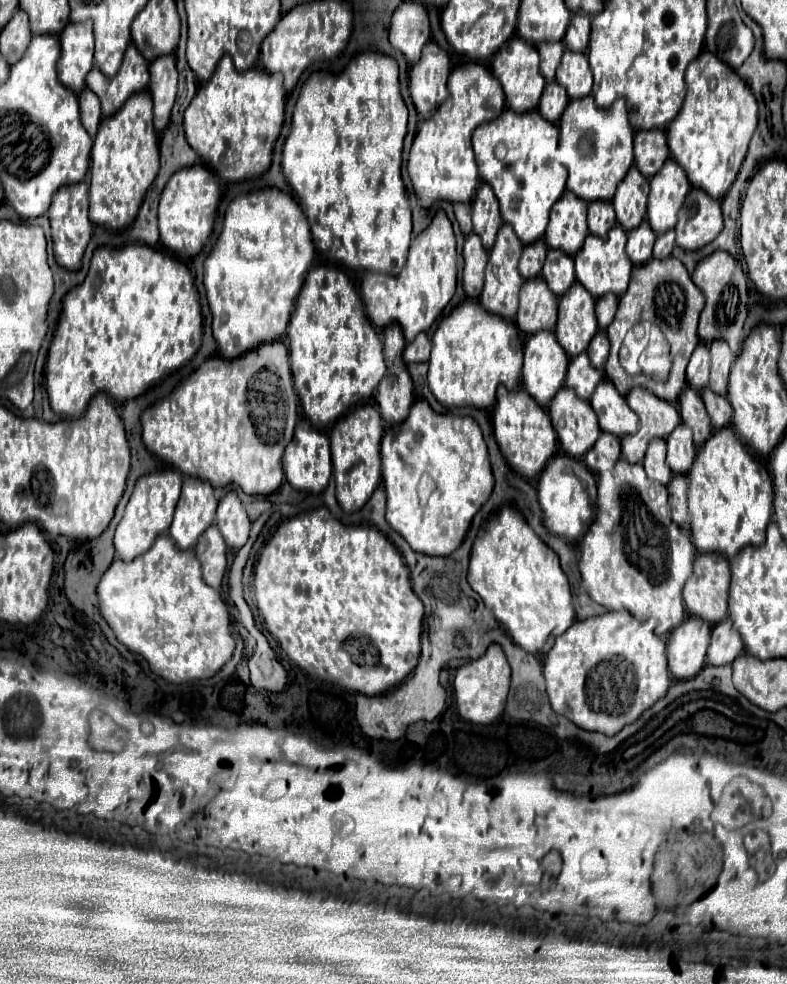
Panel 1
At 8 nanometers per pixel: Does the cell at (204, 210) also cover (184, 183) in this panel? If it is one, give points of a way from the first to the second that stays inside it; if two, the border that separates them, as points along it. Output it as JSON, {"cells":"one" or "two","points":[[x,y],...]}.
{"cells":"one","points":[[196,202]]}

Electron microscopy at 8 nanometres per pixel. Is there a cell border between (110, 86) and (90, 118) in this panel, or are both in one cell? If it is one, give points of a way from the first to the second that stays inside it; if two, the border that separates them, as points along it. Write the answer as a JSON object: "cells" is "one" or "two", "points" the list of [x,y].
{"cells":"two","points":[[85,88],[90,89],[90,91],[95,92],[95,94],[99,96],[99,100],[101,103],[100,109],[103,118]]}

